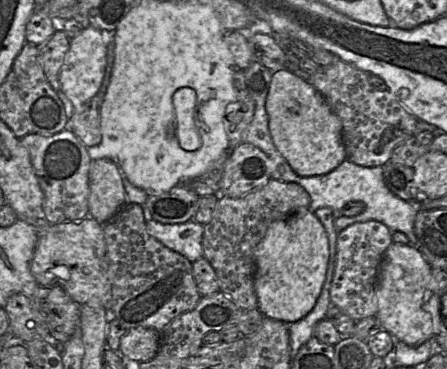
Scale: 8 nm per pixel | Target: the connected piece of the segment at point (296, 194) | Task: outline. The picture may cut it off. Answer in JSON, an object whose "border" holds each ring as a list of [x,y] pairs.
{"border":[[[270,179],[265,185],[244,197],[219,196],[210,222],[203,224],[203,257],[214,268],[220,291],[227,295],[242,310],[257,309],[254,289],[256,272],[255,251],[265,236],[269,225],[287,216],[310,207],[310,196],[297,183]]]}

